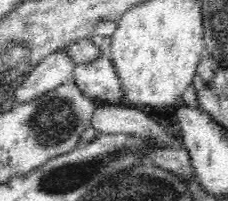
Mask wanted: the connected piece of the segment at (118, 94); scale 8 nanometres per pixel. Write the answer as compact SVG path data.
M100 56L94 62L75 66L73 79L82 93L105 104L120 104L124 101L122 81L109 56Z

